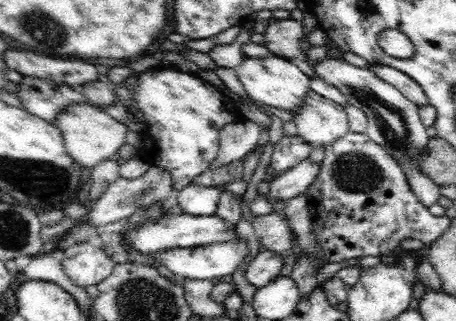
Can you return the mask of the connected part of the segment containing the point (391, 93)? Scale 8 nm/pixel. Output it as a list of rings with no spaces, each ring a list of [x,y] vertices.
[[[328,57],[322,58],[310,66],[316,78],[320,78],[332,85],[333,88],[339,89],[346,98],[346,102],[366,114],[365,133],[372,141],[382,146],[393,159],[397,159],[397,163],[400,164],[405,173],[417,200],[427,208],[436,203],[436,199],[440,197],[438,185],[434,184],[424,172],[420,172],[416,160],[410,160],[422,155],[429,139],[425,125],[418,117],[418,106],[408,101],[396,88],[392,87],[392,84],[386,83],[366,67],[357,67],[344,59]]]

